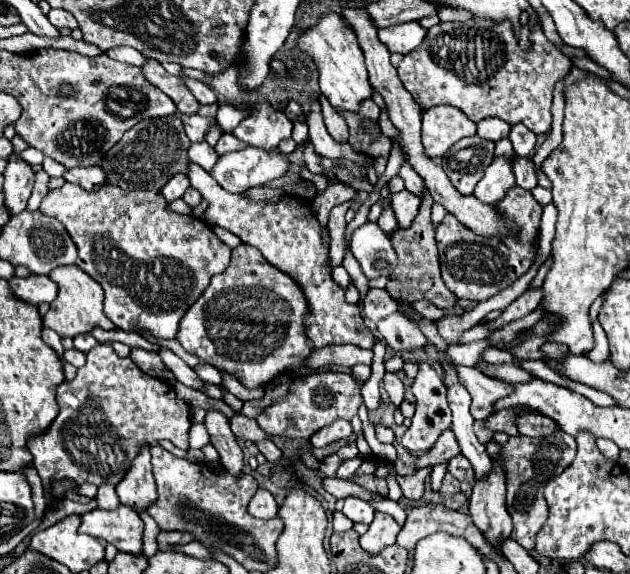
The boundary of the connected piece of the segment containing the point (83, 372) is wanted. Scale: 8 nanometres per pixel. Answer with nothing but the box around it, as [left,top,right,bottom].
[27,345,189,497]

